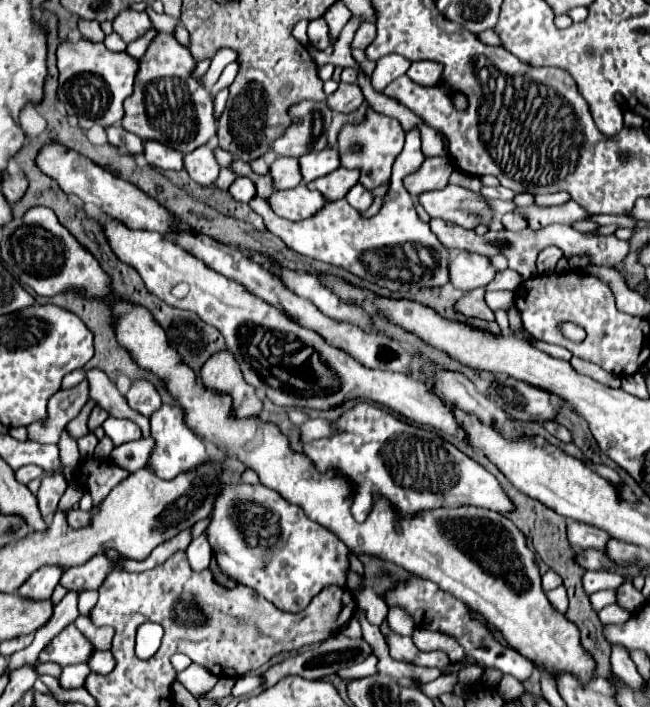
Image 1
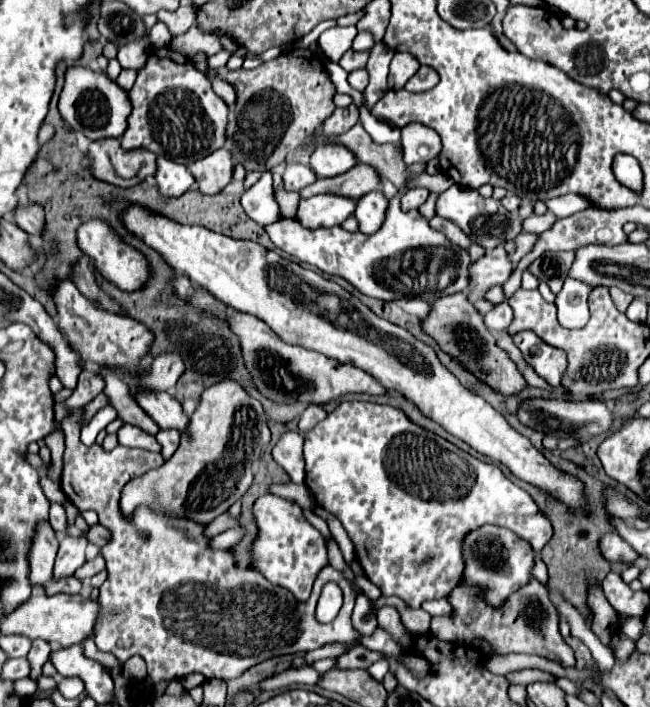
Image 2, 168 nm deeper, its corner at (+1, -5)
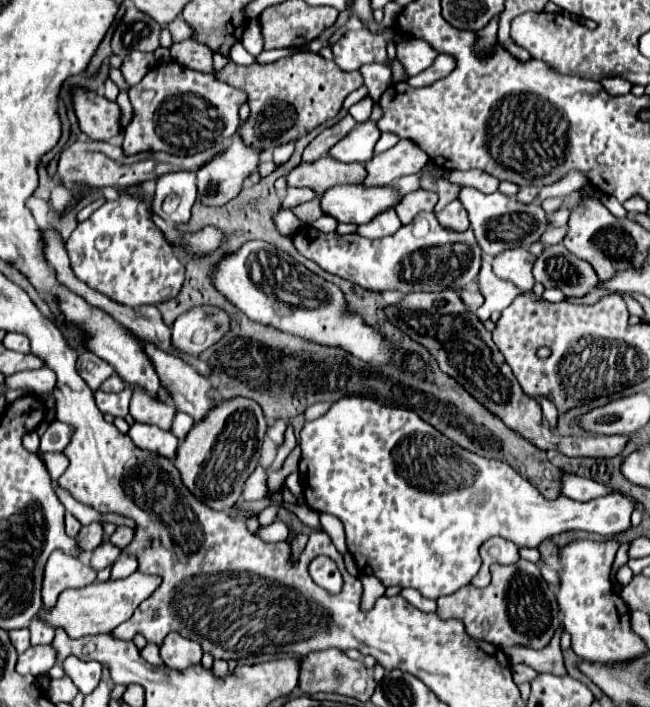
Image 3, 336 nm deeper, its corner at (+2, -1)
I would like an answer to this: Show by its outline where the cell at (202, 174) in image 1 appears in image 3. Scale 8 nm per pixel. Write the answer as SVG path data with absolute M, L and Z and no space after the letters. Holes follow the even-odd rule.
M233 137L233 143L215 159L211 159L207 165L203 165L197 171L197 189L199 189L199 201L203 205L227 205L231 199L235 199L243 187L243 181L257 171L259 155L263 151L255 147L247 147L243 139Z

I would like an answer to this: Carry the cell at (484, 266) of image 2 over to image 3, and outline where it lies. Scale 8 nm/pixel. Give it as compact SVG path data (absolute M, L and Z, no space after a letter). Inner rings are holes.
M515 247L515 249L503 251L493 259L493 271L499 279L507 279L515 283L521 291L531 291L535 285L535 279L533 279L535 259L537 257L527 249Z

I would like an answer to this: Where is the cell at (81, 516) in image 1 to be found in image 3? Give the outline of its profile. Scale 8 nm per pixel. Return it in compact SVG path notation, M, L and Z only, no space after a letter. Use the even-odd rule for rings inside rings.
M117 527L117 531L111 537L111 543L117 547L125 547L131 541L133 541L133 529L129 529L129 527Z

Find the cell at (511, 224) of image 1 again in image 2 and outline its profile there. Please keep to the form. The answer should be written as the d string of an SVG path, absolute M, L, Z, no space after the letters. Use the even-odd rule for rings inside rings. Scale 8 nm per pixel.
M548 211L544 215L530 215L528 219L522 221L522 231L530 231L530 233L540 233L540 231L546 231L554 225L556 217Z

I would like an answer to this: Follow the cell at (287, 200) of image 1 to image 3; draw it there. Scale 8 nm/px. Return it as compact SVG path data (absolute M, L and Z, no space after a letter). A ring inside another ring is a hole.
M335 185L321 197L321 207L327 215L341 223L363 225L377 217L381 211L397 207L401 197L403 195L393 185Z

